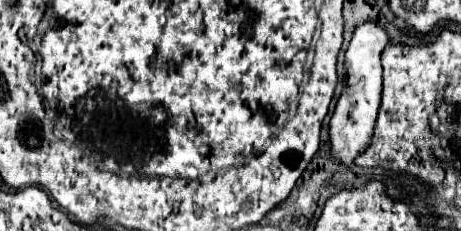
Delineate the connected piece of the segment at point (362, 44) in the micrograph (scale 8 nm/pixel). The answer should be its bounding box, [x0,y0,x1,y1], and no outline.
[330,21,388,167]

